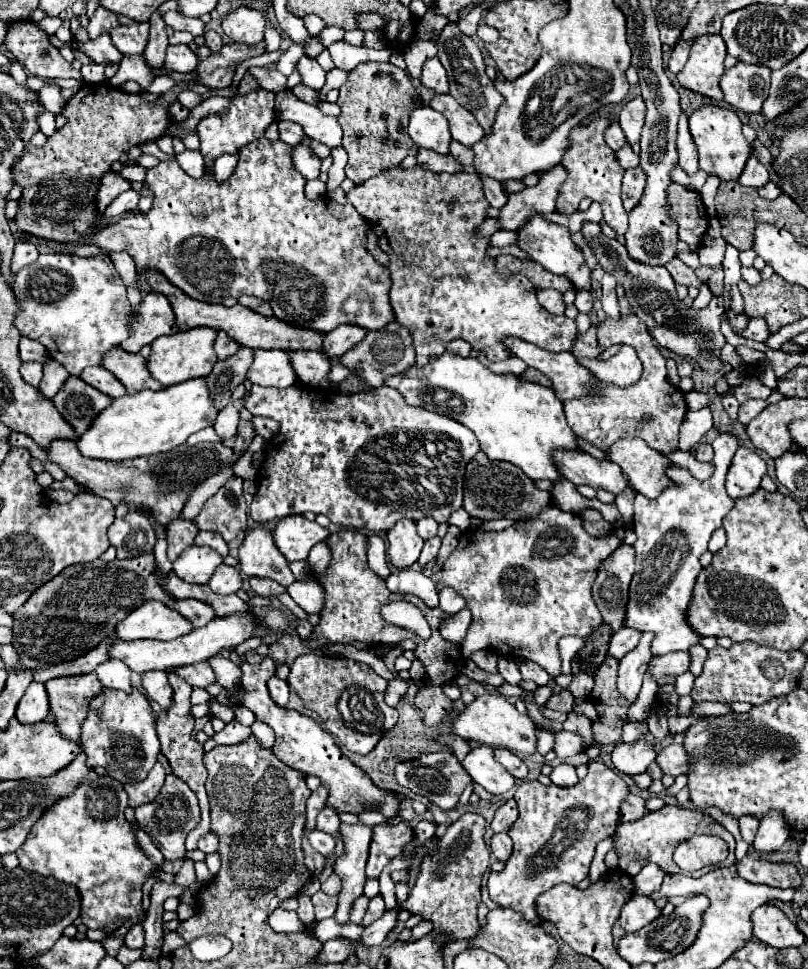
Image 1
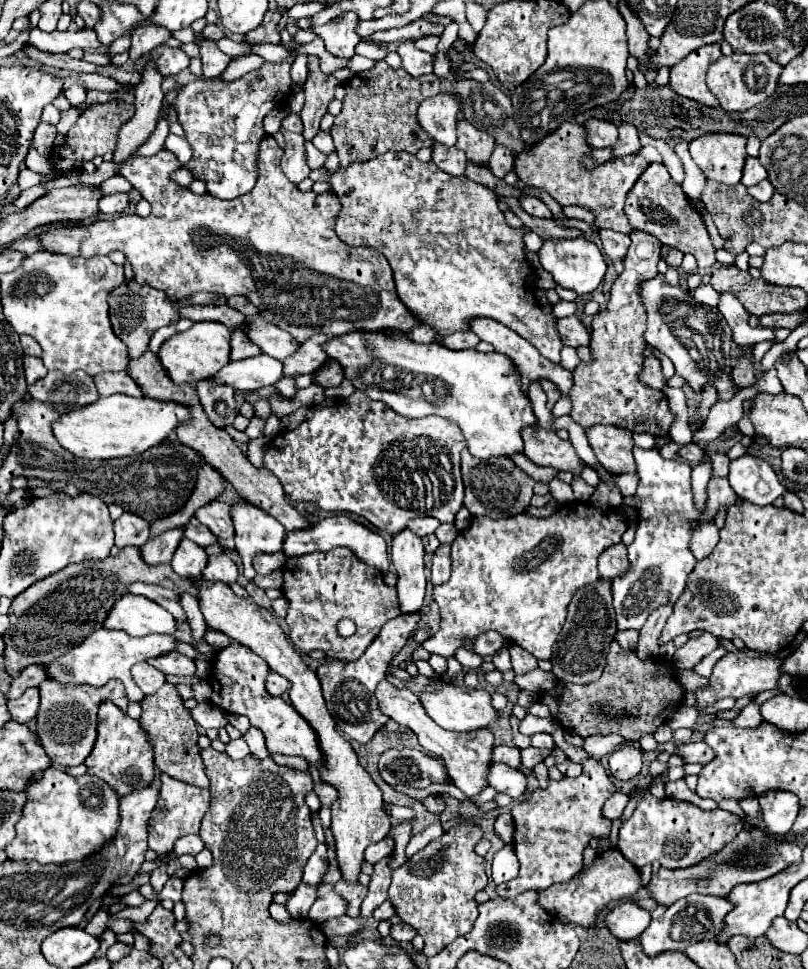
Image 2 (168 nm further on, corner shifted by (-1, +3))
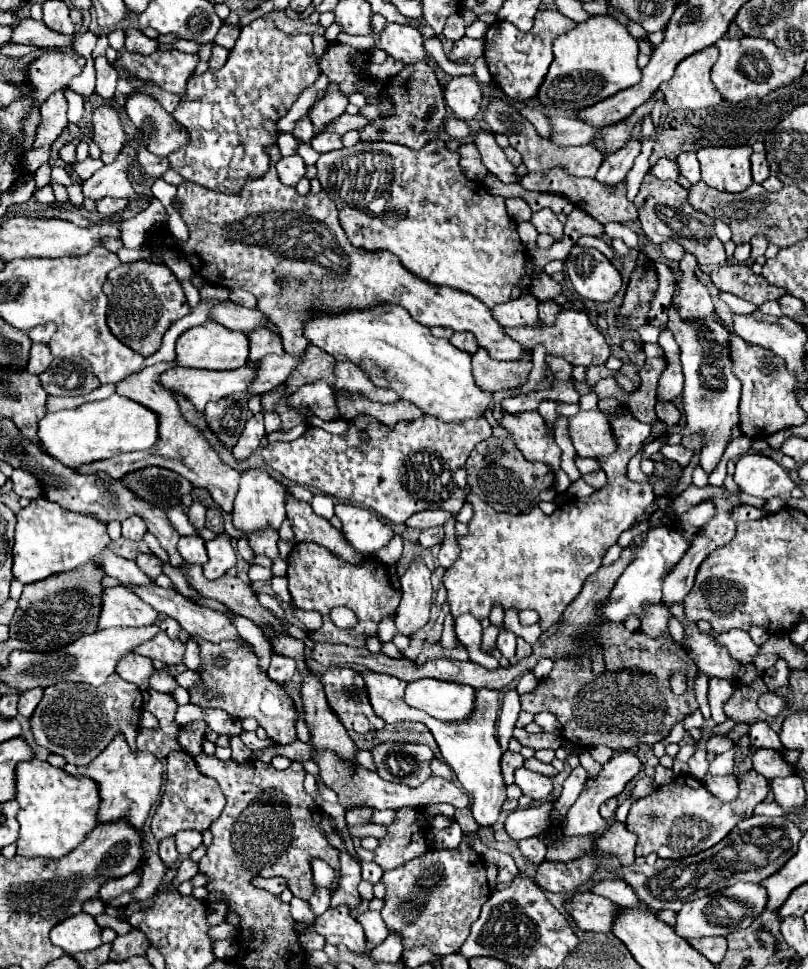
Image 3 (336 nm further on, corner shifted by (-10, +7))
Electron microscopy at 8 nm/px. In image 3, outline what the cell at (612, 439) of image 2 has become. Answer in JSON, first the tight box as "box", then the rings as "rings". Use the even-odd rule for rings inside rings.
{"box":[569,412,617,456],"rings":[[[579,412],[577,416],[569,418],[569,432],[579,456],[611,456],[617,452],[617,440],[613,436],[613,428],[603,412]]]}

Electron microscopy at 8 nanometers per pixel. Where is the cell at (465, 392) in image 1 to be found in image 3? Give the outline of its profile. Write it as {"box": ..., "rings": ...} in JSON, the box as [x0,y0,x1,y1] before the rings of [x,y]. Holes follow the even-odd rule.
{"box":[305,304,495,420],"rings":[[[381,304],[367,312],[319,316],[305,324],[305,336],[337,362],[359,366],[377,388],[393,388],[401,400],[413,402],[423,414],[439,420],[479,420],[495,402],[493,392],[477,386],[471,374],[471,354],[455,348],[445,338],[435,338],[427,326],[415,322],[399,306]]]}

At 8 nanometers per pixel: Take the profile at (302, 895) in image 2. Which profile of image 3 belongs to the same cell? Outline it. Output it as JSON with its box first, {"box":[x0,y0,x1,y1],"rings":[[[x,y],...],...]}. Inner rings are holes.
{"box":[291,898,315,924],"rings":[[[293,898],[291,900],[291,916],[297,920],[297,922],[307,922],[307,924],[313,924],[315,922],[315,912],[311,910],[309,902],[307,900],[301,900],[301,898]]]}

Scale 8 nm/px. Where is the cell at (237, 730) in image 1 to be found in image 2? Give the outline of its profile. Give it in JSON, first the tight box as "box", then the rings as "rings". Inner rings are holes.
{"box":[224,738,250,760],"rings":[[[238,738],[238,740],[232,740],[228,746],[226,746],[226,750],[224,750],[232,760],[240,760],[240,758],[244,758],[244,756],[248,756],[250,754],[250,750],[248,750],[248,744],[244,742],[244,738]]]}

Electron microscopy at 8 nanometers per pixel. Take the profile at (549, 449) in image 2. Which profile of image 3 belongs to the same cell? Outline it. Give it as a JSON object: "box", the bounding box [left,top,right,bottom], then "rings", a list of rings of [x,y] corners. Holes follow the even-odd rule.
{"box":[501,412,561,470],"rings":[[[539,412],[503,414],[501,424],[515,436],[515,446],[531,462],[543,462],[551,470],[559,470],[561,450],[555,444],[553,430],[545,424]]]}

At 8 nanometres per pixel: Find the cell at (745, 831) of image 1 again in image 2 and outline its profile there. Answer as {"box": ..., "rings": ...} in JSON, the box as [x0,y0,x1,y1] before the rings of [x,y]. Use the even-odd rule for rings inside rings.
{"box":[738,796,760,818],"rings":[[[750,796],[750,798],[744,798],[738,802],[740,808],[746,812],[748,818],[756,818],[758,812],[760,812],[760,806],[758,806],[758,798],[756,796]]]}

